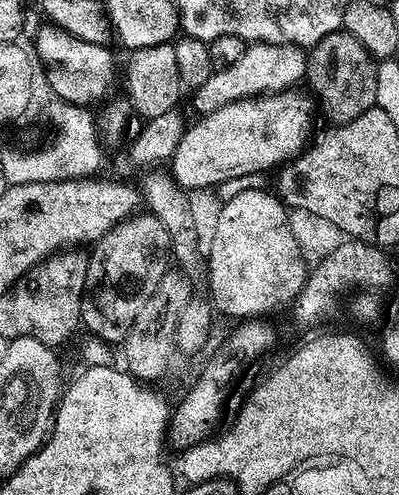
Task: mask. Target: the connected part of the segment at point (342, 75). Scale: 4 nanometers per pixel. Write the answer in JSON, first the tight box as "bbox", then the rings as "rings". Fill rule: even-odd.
{"bbox":[305,29,377,125],"rings":[[[342,29],[338,31],[334,31],[333,33],[329,33],[325,37],[321,37],[321,41],[317,41],[314,45],[314,47],[310,48],[306,52],[307,57],[307,74],[305,76],[305,83],[306,86],[311,86],[310,94],[313,96],[315,94],[314,102],[317,104],[319,102],[319,107],[321,110],[323,110],[323,115],[328,120],[326,121],[328,124],[331,125],[342,125],[345,123],[352,123],[357,117],[361,117],[361,113],[365,113],[368,111],[370,107],[376,106],[375,98],[377,97],[377,63],[376,60],[371,58],[370,53],[365,49],[365,45],[361,45],[361,41],[357,41],[357,37],[353,37],[349,34],[348,31],[344,31]]]}

